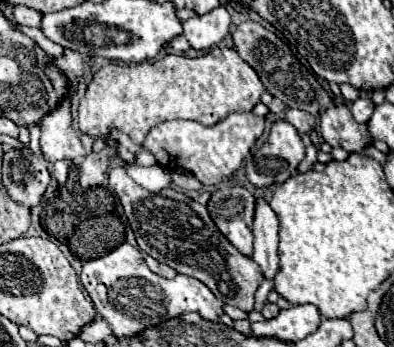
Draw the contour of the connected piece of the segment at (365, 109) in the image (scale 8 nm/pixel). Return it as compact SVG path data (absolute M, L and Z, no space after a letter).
M366 97L366 99L356 99L354 103L352 103L352 115L354 115L354 119L358 121L358 123L366 123L368 119L370 119L370 115L372 115L372 111L374 111L374 103L372 103L372 99L370 97Z

